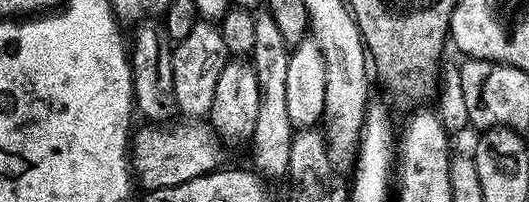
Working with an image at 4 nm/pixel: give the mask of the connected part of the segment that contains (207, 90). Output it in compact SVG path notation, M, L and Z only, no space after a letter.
M197 20L194 28L181 42L172 46L173 84L176 109L185 119L204 120L208 118L214 104L214 88L222 68L230 61L226 40L222 40L219 25Z

